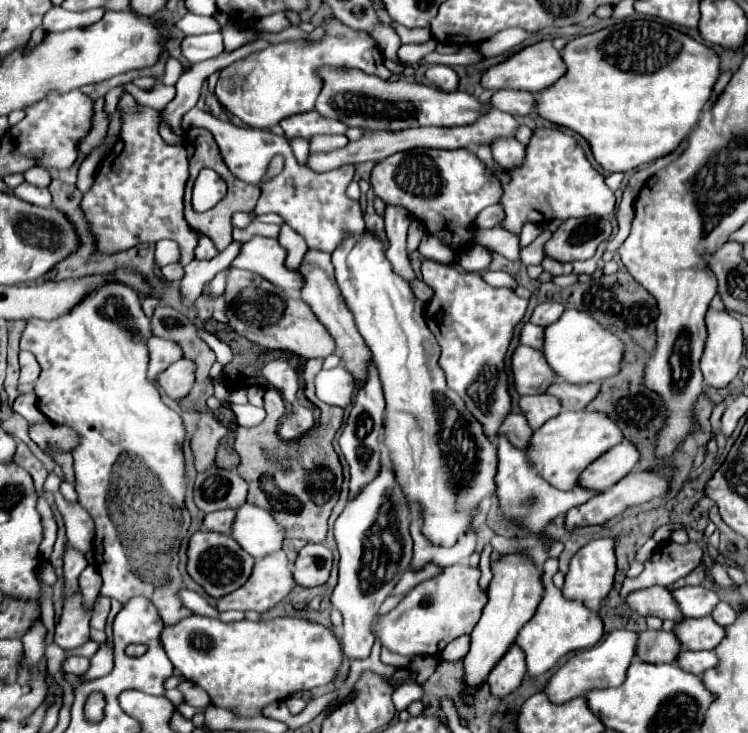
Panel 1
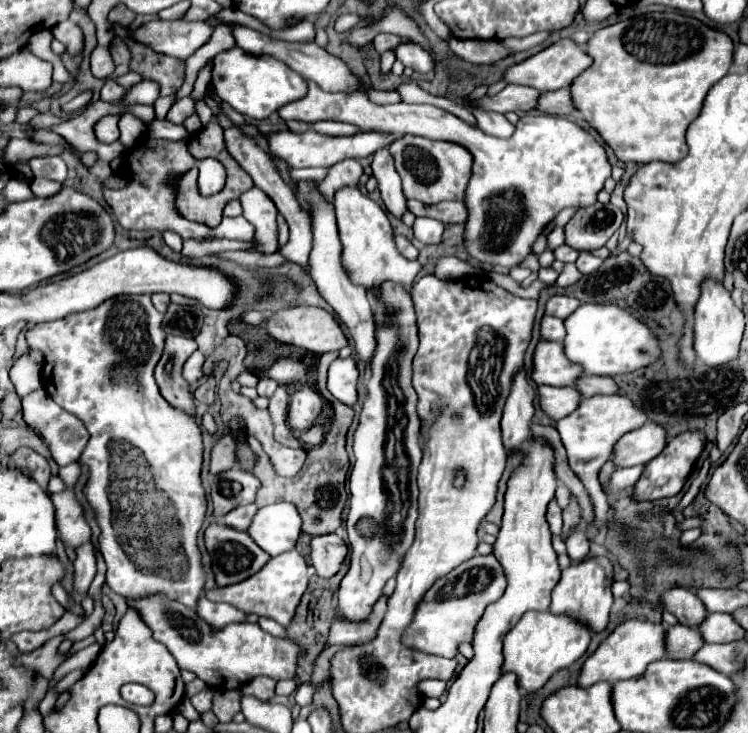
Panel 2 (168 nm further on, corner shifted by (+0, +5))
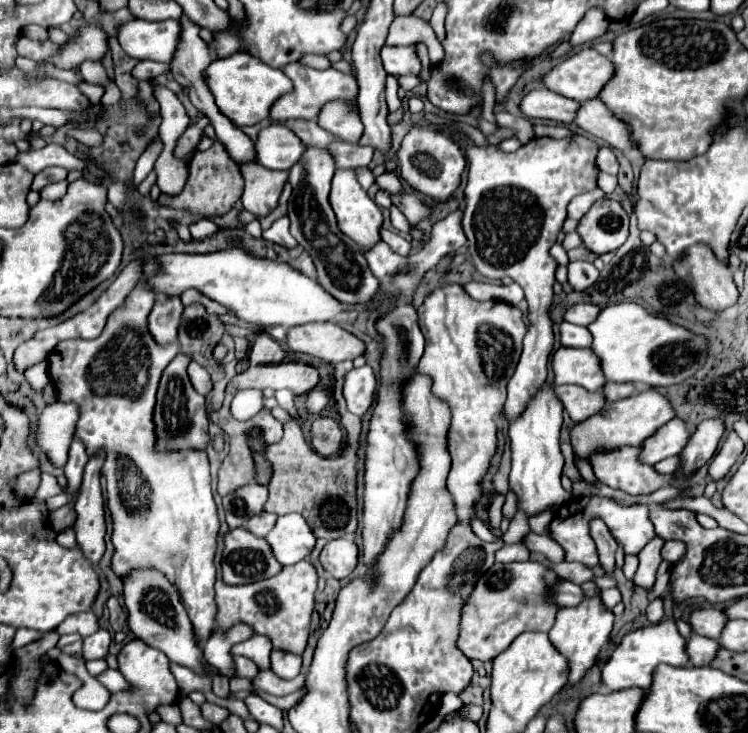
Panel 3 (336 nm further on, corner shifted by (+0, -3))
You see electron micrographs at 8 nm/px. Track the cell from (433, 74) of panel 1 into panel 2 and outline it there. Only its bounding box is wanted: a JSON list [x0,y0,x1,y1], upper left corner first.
[393,42,433,74]

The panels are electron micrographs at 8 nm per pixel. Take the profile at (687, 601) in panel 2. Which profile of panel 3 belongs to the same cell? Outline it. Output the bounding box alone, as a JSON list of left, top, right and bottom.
[689,608,727,638]

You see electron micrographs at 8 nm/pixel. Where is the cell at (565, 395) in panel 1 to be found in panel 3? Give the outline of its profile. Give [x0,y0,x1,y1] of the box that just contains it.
[603,382,635,402]

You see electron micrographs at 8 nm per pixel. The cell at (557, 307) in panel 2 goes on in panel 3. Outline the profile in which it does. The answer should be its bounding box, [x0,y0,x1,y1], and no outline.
[563,304,599,326]

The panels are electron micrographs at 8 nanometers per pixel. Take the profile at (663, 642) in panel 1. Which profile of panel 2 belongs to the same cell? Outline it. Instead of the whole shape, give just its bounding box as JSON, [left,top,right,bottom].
[667,624,703,658]

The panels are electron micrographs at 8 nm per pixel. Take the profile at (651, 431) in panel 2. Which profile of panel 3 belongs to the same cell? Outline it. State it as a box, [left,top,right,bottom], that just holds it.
[639,418,689,466]

